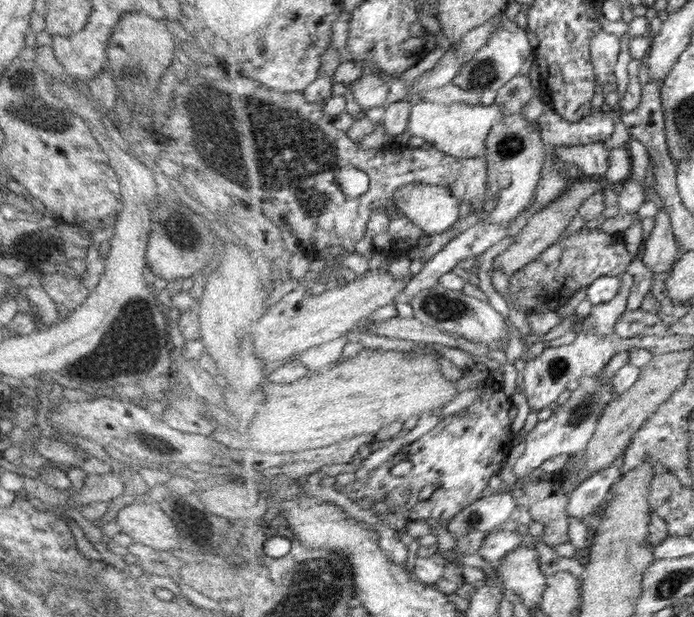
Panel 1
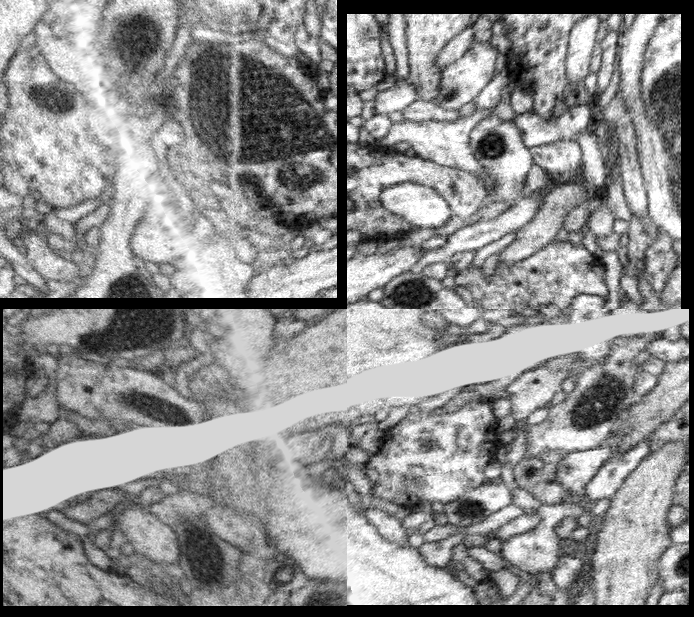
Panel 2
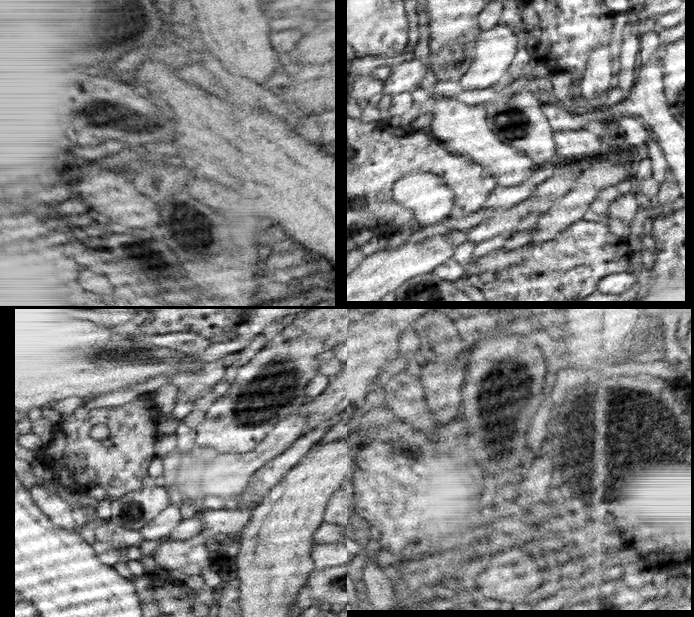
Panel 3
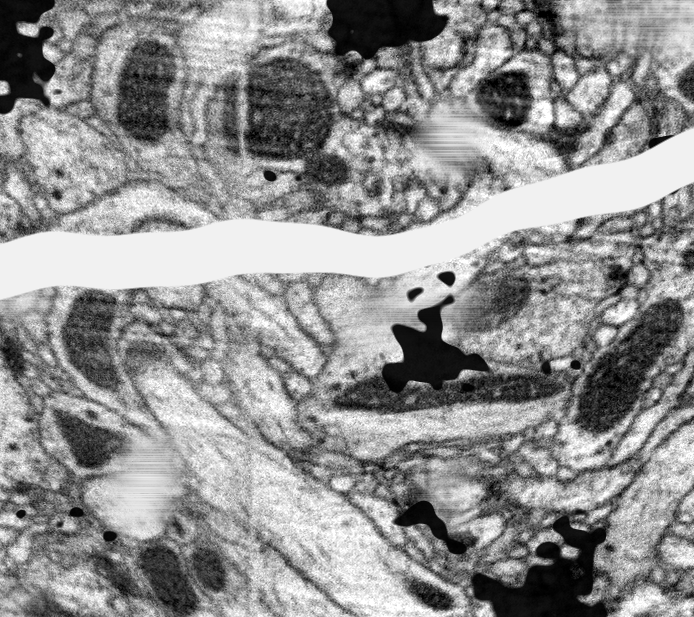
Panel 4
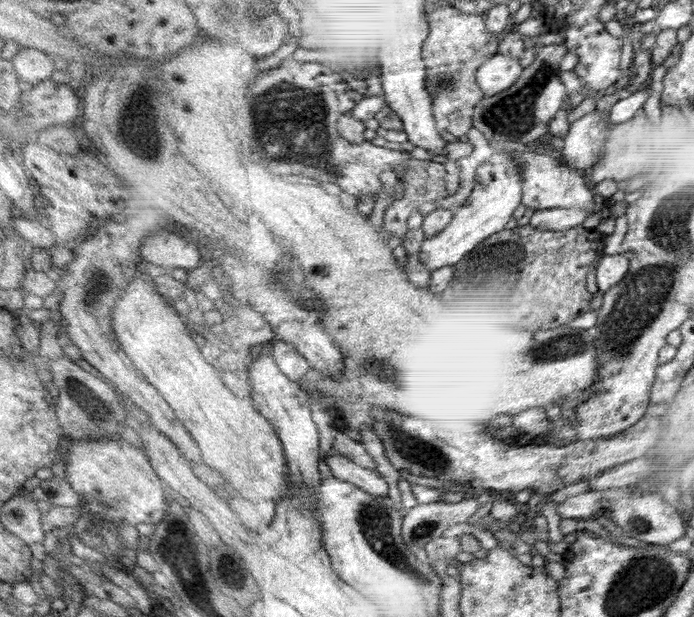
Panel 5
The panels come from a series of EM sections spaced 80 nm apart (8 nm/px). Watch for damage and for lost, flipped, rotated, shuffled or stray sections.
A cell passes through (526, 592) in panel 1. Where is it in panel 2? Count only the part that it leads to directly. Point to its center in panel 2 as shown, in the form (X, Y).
(536, 552)

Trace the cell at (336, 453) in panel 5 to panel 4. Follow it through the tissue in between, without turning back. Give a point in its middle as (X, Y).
(385, 512)

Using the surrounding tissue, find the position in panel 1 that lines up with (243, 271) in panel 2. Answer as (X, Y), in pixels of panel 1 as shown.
(261, 308)

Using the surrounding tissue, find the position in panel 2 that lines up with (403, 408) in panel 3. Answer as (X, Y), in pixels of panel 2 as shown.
(50, 59)

